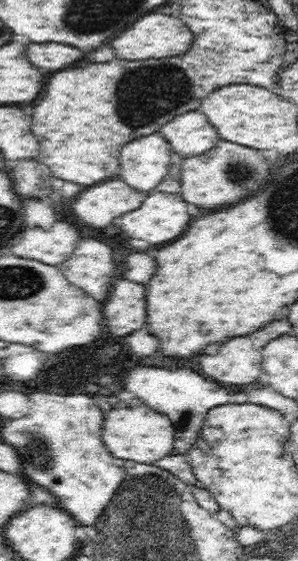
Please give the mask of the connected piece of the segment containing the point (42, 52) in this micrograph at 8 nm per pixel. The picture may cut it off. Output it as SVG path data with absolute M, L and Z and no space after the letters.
M50 43L50 45L28 45L26 47L28 59L36 67L44 67L50 71L64 69L66 65L74 63L76 59L82 57L82 51L70 45L60 45L60 43Z

